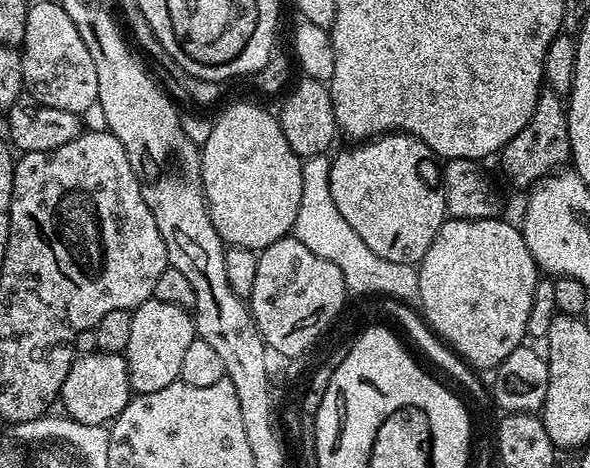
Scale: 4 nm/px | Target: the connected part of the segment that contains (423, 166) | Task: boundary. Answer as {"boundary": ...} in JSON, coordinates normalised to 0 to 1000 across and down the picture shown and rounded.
{"boundary":[[[659,282],[588,314],[595,316],[569,323],[559,335],[558,415],[564,415],[564,432],[571,449],[578,449],[578,466],[598,483],[612,517],[619,517],[632,543],[659,551],[659,560],[708,566],[720,551],[720,534],[734,526],[734,509],[741,509],[753,470],[759,468],[746,344],[720,303],[686,282]]]}

